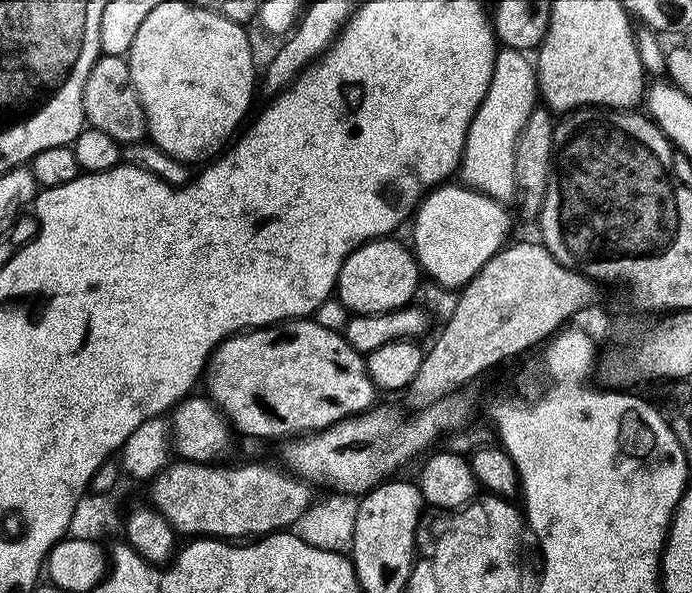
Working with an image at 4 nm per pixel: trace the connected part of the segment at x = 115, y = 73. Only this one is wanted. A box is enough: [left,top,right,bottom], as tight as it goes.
[84,55,145,146]

